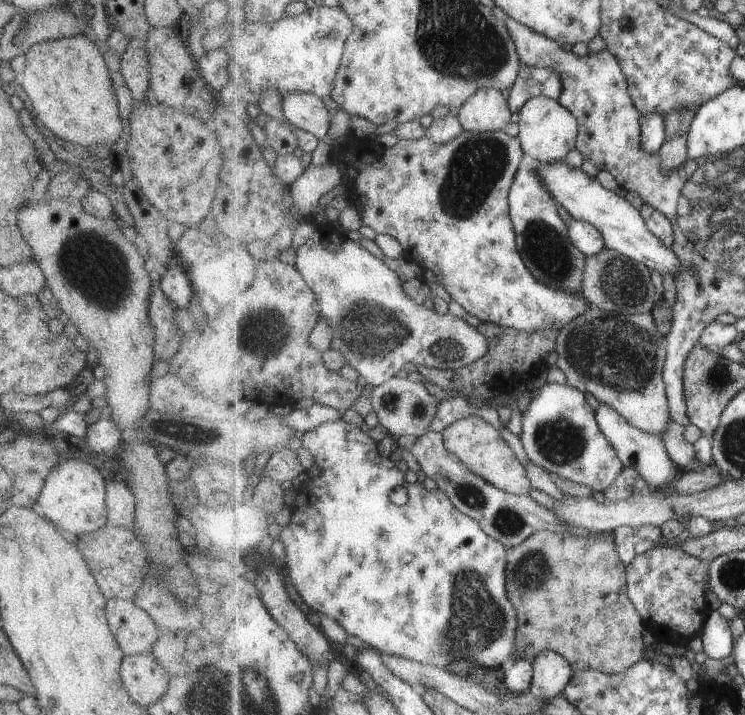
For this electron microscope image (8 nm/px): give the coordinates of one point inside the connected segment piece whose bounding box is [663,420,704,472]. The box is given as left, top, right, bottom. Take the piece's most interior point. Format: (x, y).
(684, 453)

